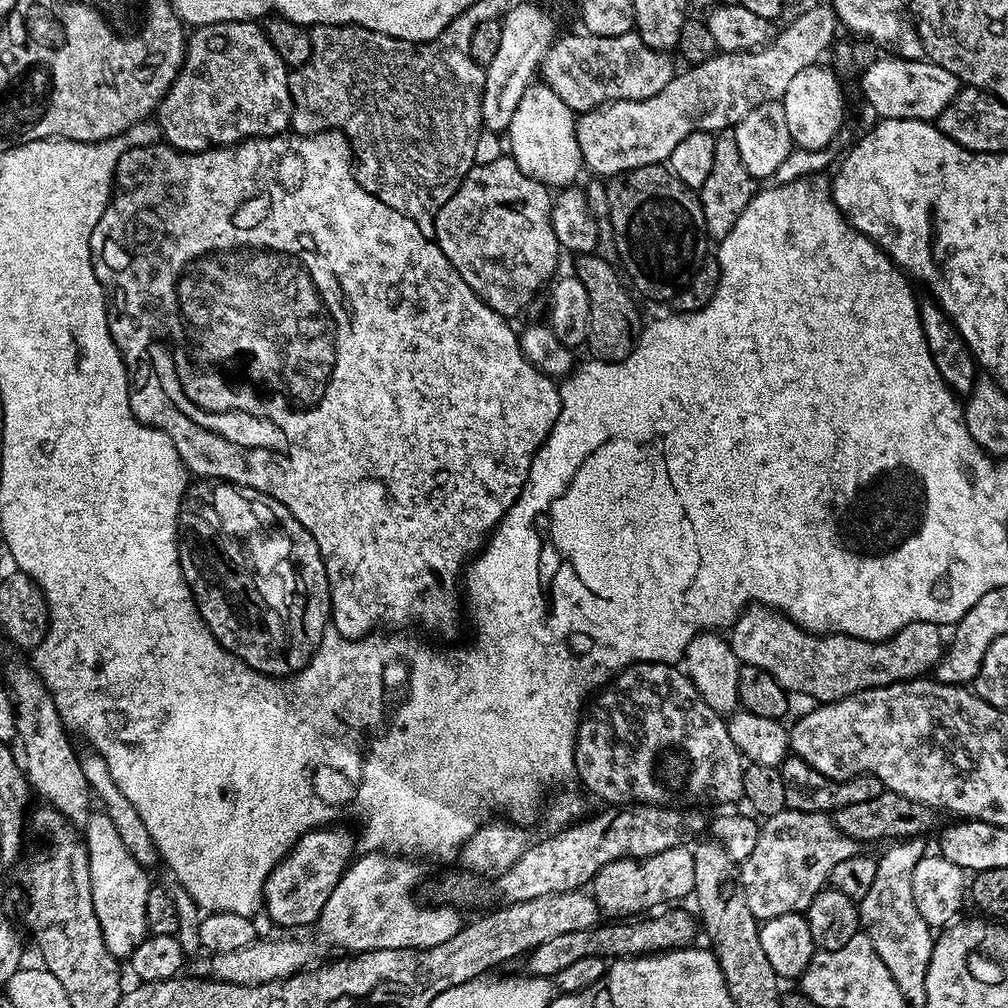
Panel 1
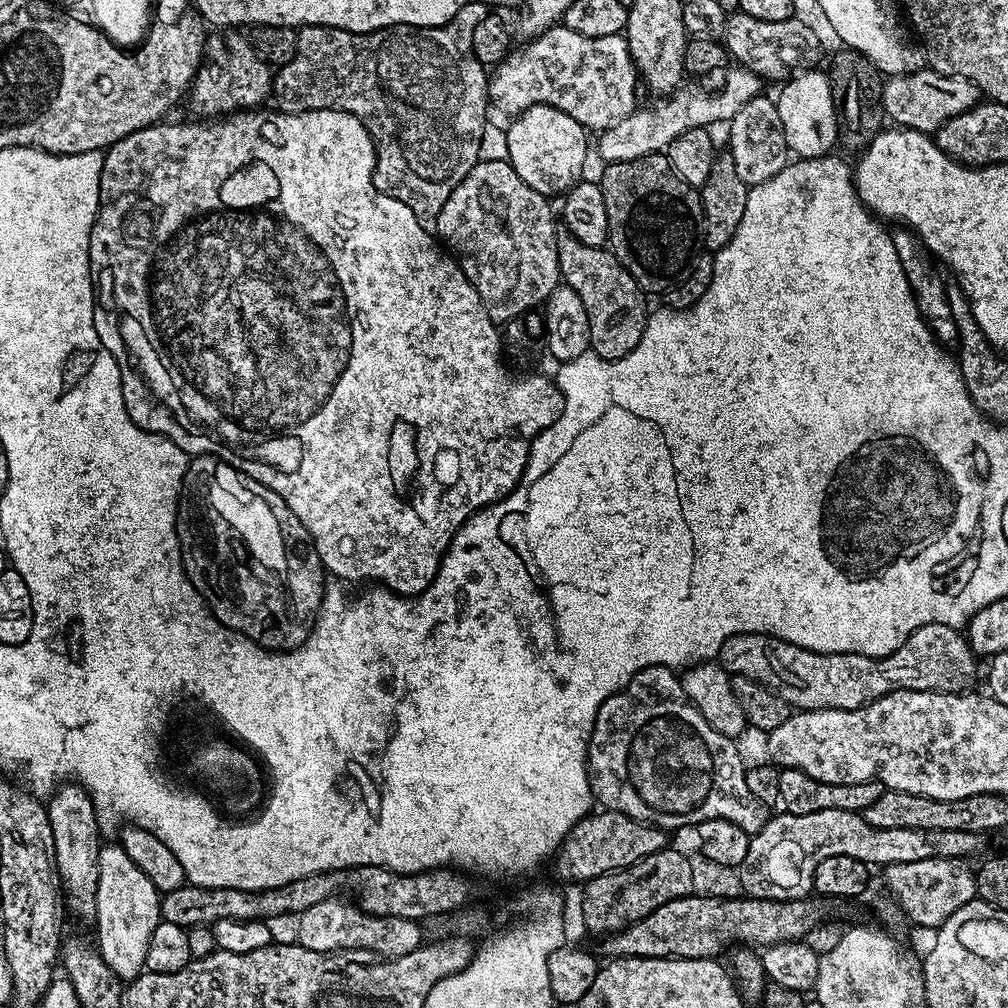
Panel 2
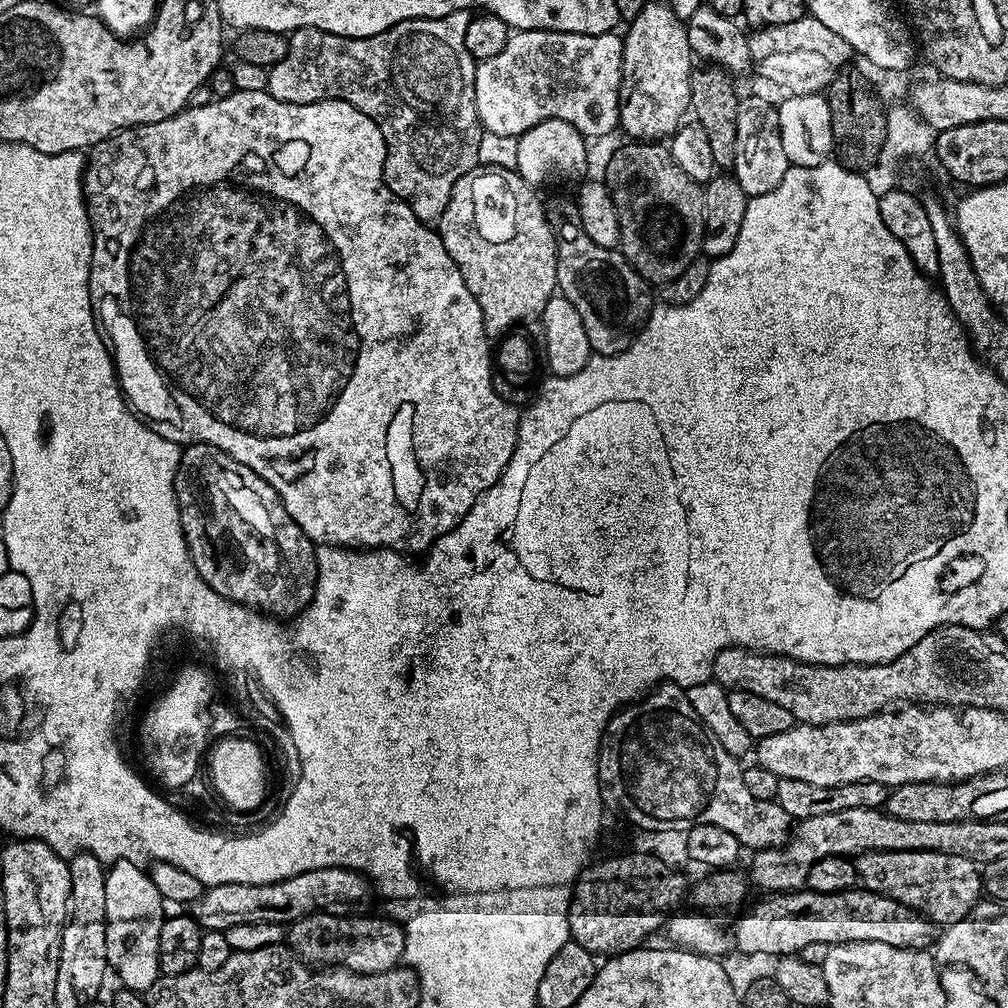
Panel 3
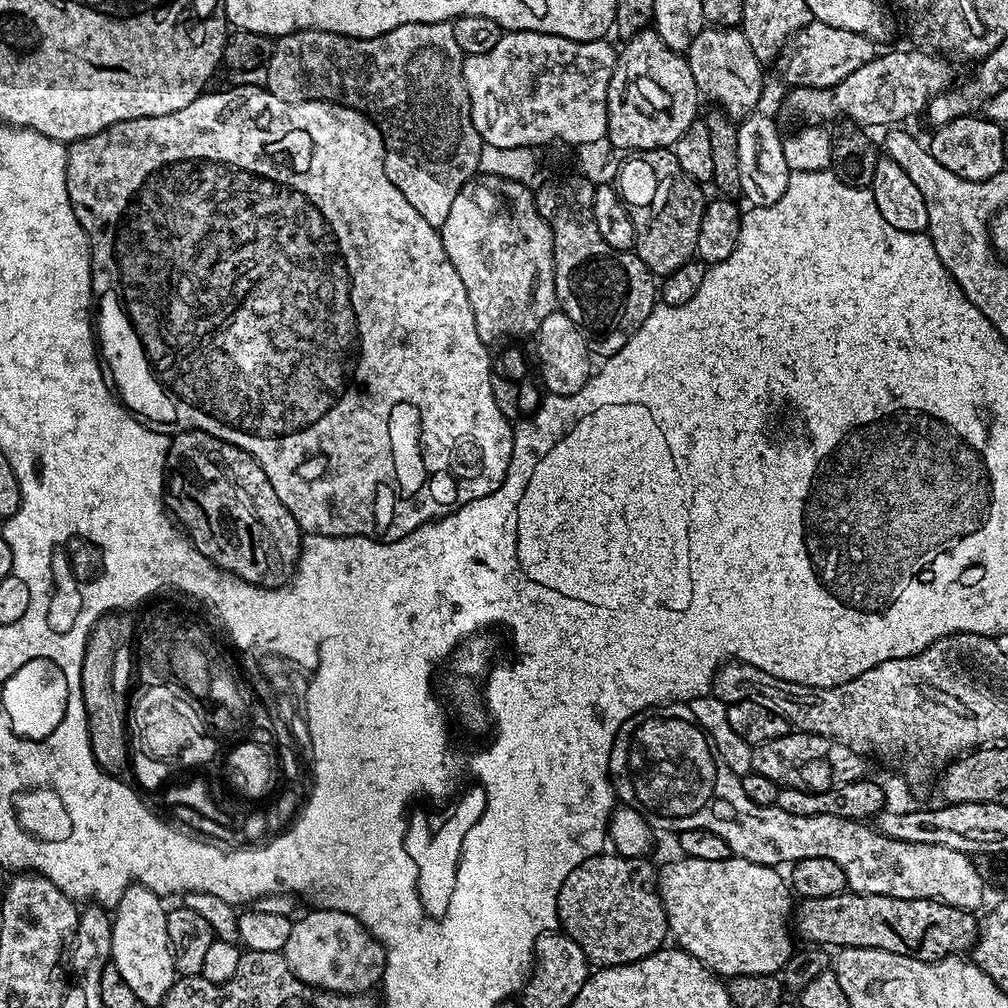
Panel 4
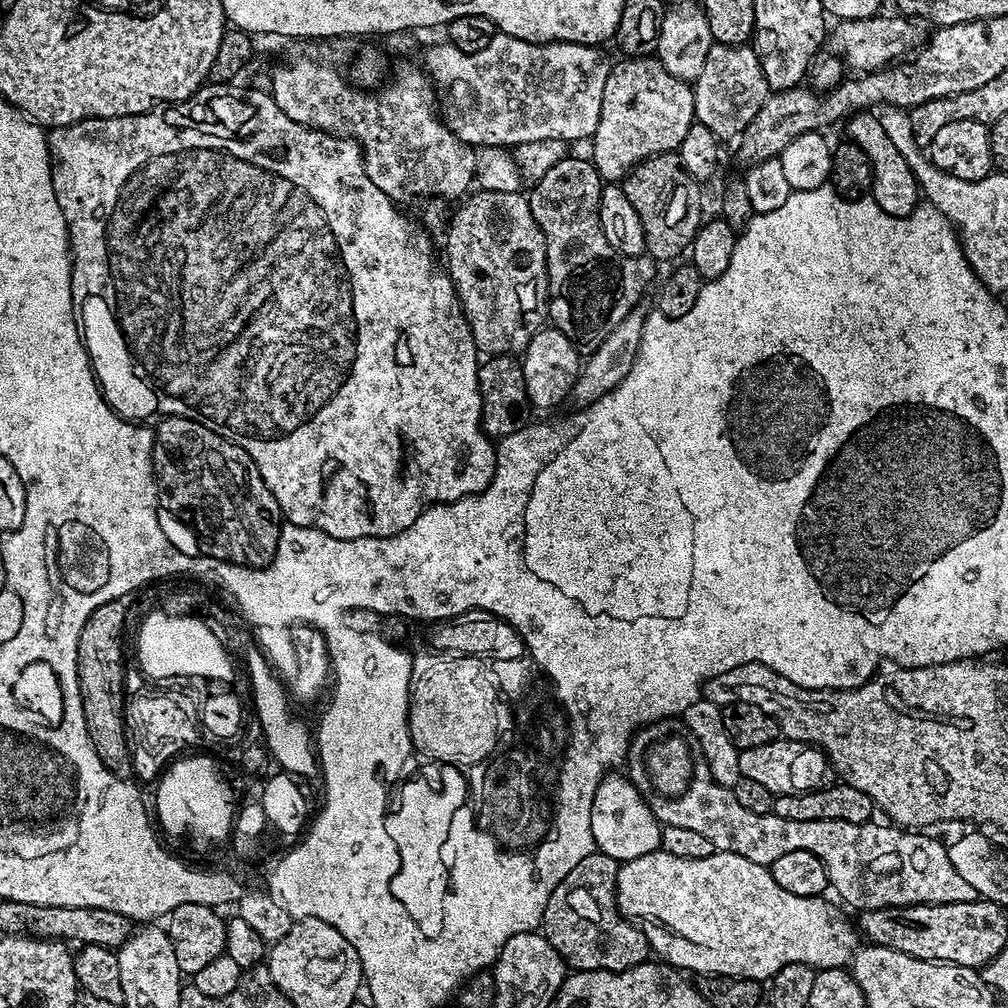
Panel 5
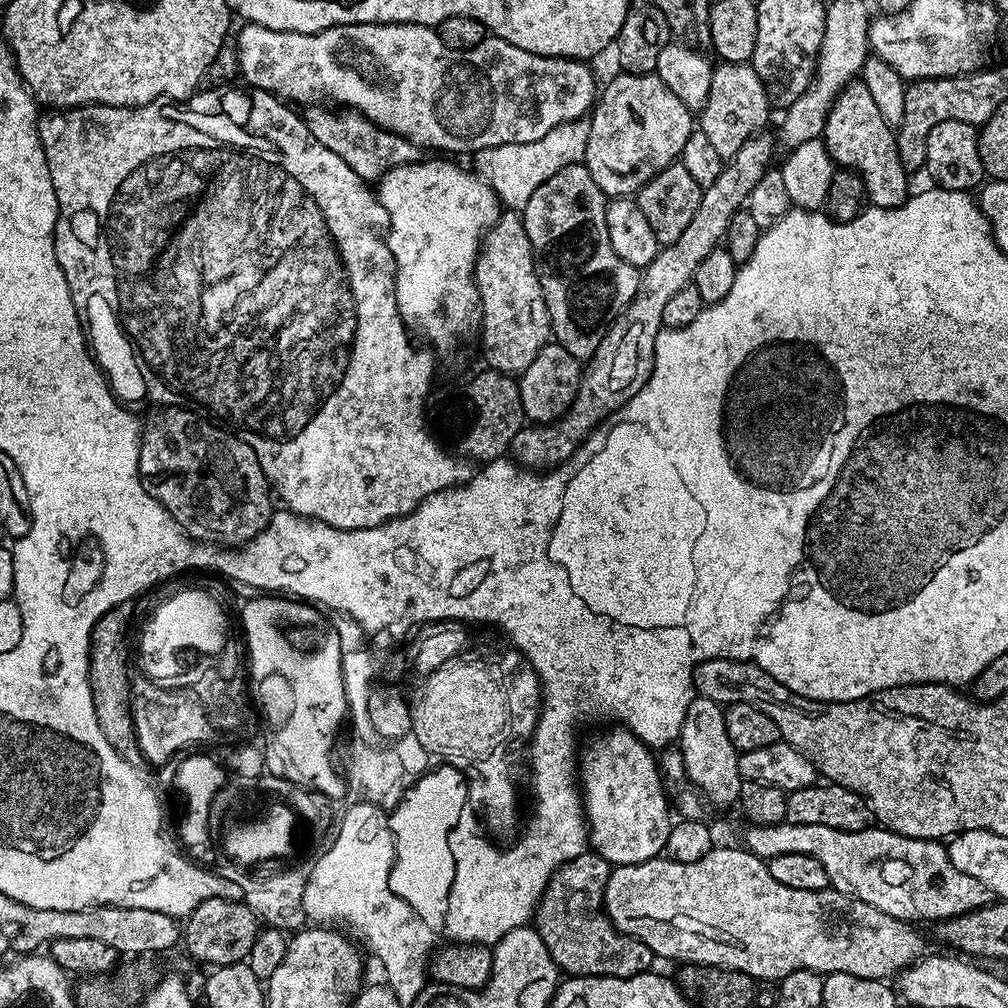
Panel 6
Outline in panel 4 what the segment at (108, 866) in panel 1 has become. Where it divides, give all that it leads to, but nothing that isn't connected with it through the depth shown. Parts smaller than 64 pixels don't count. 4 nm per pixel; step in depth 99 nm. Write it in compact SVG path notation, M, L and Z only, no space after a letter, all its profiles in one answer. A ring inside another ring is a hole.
M135 883L125 890L124 897L115 905L112 916L111 967L116 968L118 974L122 974L126 986L130 986L134 994L138 994L138 998L145 1006L163 1005L164 997L178 979L166 930L168 912L164 904L165 901L155 892Z

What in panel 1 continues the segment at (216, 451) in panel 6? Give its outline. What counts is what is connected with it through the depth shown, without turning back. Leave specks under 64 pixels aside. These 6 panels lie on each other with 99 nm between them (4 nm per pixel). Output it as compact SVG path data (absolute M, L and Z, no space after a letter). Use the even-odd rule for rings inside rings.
M200 478L195 482L189 483L184 493L184 499L180 501L178 528L182 574L190 586L192 595L196 597L196 605L200 611L200 617L206 622L206 626L214 634L217 642L227 652L237 656L243 664L250 666L255 672L261 672L267 676L283 678L303 670L311 662L312 656L318 650L318 646L324 637L324 632L330 626L332 614L332 599L330 598L326 566L322 562L322 554L318 550L316 537L308 531L308 526L300 519L294 518L294 514L290 514L290 510L286 506L282 506L282 502L278 502L258 490L242 488L238 484Z

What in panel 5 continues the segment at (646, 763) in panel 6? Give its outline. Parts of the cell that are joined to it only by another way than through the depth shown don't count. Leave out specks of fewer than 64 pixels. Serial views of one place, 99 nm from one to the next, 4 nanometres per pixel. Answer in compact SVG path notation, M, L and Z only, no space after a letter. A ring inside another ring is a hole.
M609 774L603 777L600 788L596 792L596 801L592 807L592 833L596 839L595 847L604 852L610 858L621 862L636 860L642 854L650 854L657 851L662 844L662 825L654 811L653 805L644 801L644 796L628 780L620 776Z

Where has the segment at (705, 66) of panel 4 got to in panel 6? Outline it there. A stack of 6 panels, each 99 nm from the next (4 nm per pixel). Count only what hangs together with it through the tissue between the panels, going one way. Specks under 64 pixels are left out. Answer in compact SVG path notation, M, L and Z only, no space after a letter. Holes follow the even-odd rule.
M720 62L712 69L710 94L704 107L699 109L698 128L706 134L706 138L710 138L710 143L714 145L714 151L721 160L727 162L738 154L738 150L742 150L751 136L769 127L768 108L770 109L770 101L764 83L758 78L751 63Z

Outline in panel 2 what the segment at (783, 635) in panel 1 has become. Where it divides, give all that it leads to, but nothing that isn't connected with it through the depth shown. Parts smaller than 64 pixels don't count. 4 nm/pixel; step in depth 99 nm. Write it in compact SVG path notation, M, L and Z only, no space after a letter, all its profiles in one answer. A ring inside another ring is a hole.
M927 624L910 638L897 652L889 656L863 656L862 654L822 654L811 652L805 648L794 646L782 638L767 636L761 632L740 632L732 636L722 646L718 663L732 676L754 678L759 684L764 684L774 690L786 703L796 710L809 708L863 708L872 700L882 698L887 692L906 690L930 690L931 692L963 692L971 689L976 680L976 661L978 656L972 651L967 635L959 628L951 628L949 624Z

